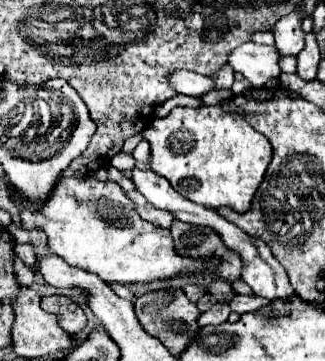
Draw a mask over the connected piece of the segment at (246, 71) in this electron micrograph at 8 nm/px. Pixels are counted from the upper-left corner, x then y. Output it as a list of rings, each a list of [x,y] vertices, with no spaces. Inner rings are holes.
[[[255,42],[241,44],[229,54],[229,64],[235,72],[241,72],[251,83],[251,87],[259,88],[267,84],[267,80],[277,78],[281,74],[277,66],[279,54],[271,46],[261,46]]]

